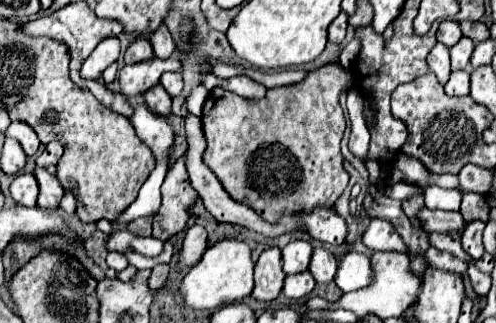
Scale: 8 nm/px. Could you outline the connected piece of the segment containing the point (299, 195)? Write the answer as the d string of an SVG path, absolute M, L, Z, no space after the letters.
M326 65L310 71L302 83L268 89L262 99L242 99L232 91L212 89L202 111L202 129L208 141L204 163L234 201L252 207L268 223L278 221L282 215L310 211L316 205L332 207L348 185L348 173L342 167L340 153L346 119L338 105L344 87L352 87L350 71L340 65Z

